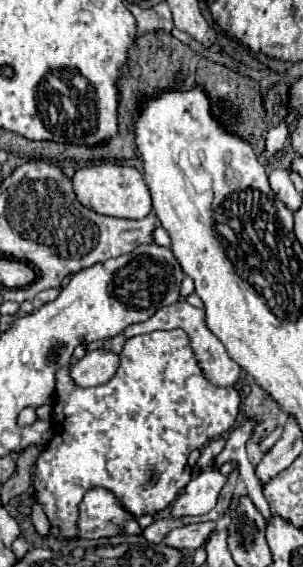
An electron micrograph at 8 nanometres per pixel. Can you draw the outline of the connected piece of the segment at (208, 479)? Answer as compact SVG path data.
M205 470L193 476L191 482L185 486L185 492L173 502L171 516L201 516L213 510L225 480L227 478L219 470Z

